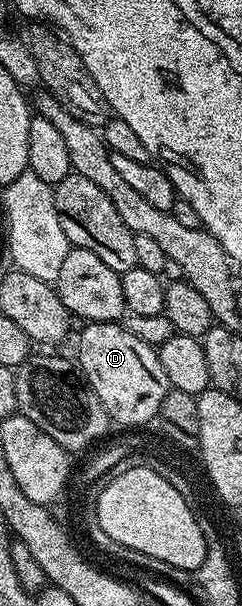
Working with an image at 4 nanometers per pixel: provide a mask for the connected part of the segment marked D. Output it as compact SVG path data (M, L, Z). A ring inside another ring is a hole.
M95 321L81 326L82 334L78 337L78 357L76 364L88 379L92 391L104 403L111 422L122 425L146 425L153 422L160 411L158 399L161 399L169 389L168 375L164 375L164 367L160 367L160 359L155 346L149 345L143 339L130 333L121 324L113 321Z

